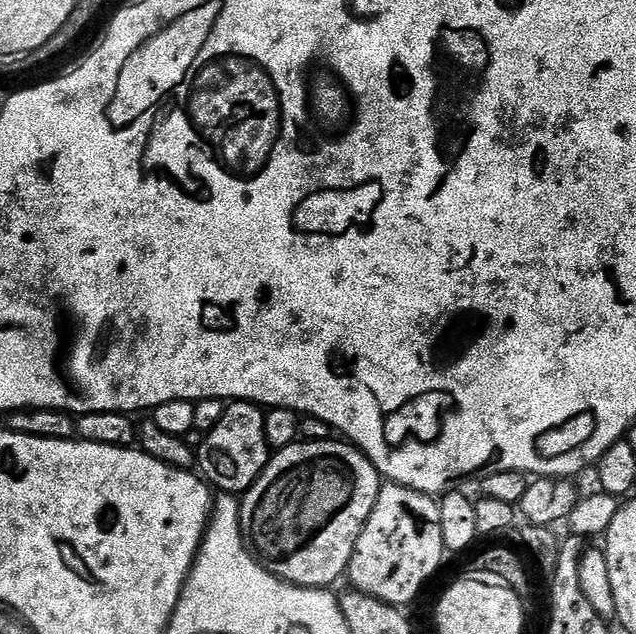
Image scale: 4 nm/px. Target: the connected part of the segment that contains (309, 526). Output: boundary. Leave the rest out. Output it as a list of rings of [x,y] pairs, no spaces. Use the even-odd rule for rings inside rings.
[[[297,441],[269,458],[256,484],[240,499],[240,532],[253,555],[272,575],[296,587],[331,588],[345,578],[354,545],[378,501],[382,476],[363,451],[348,441]]]

